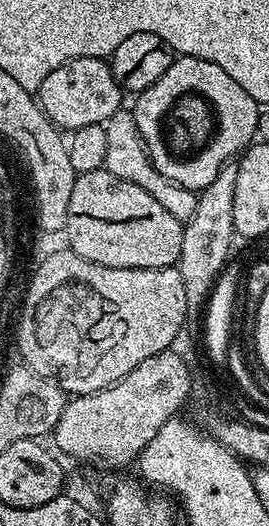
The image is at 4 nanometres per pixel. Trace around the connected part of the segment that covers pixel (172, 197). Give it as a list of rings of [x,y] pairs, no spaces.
[[[121,107],[116,113],[109,115],[103,130],[106,136],[104,169],[117,175],[117,179],[125,179],[125,183],[137,183],[137,187],[141,187],[148,195],[153,195],[153,199],[157,199],[157,203],[161,203],[161,207],[165,207],[165,211],[173,215],[173,219],[185,223],[193,219],[193,215],[197,215],[198,192],[173,183],[173,179],[165,179],[165,175],[161,175],[161,171],[153,167],[145,139],[141,139],[141,131],[137,131],[137,119],[130,108]]]

